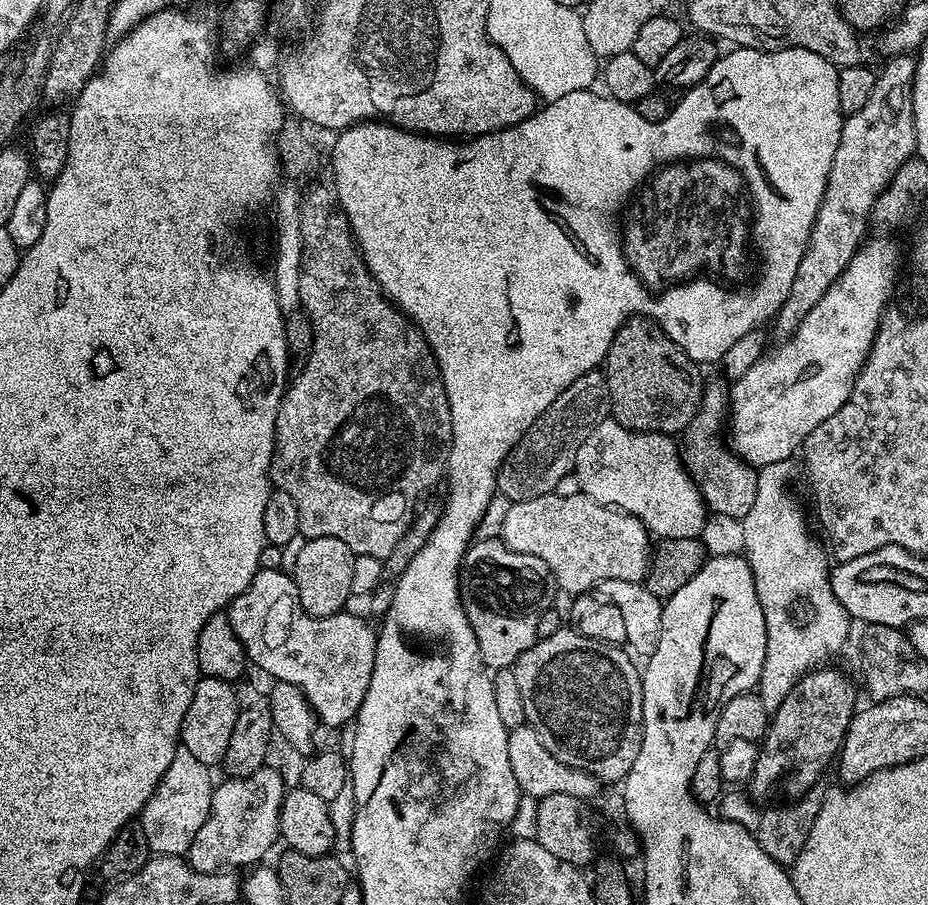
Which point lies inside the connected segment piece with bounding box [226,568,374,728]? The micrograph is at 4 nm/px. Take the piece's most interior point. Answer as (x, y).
(324, 657)

